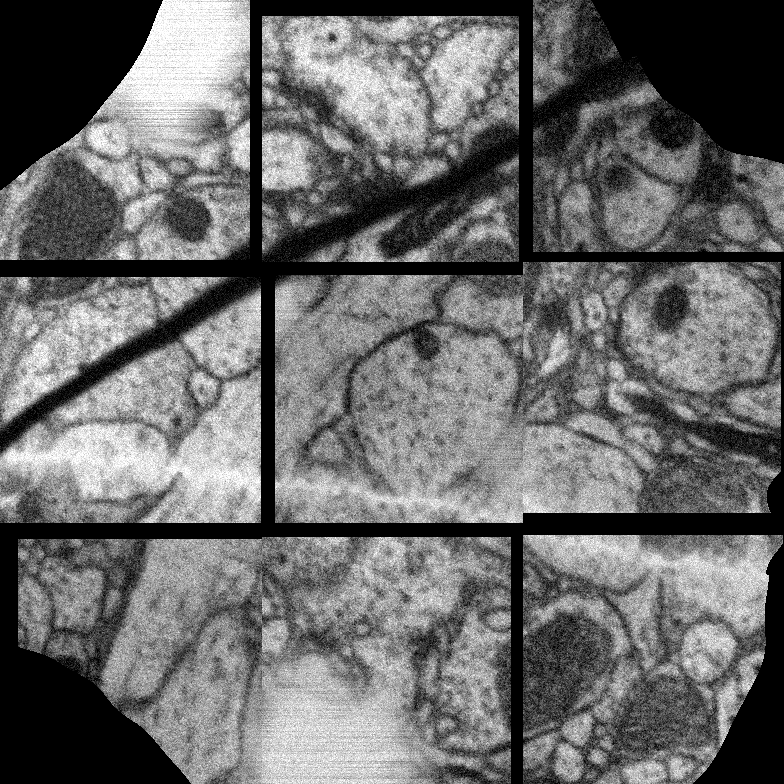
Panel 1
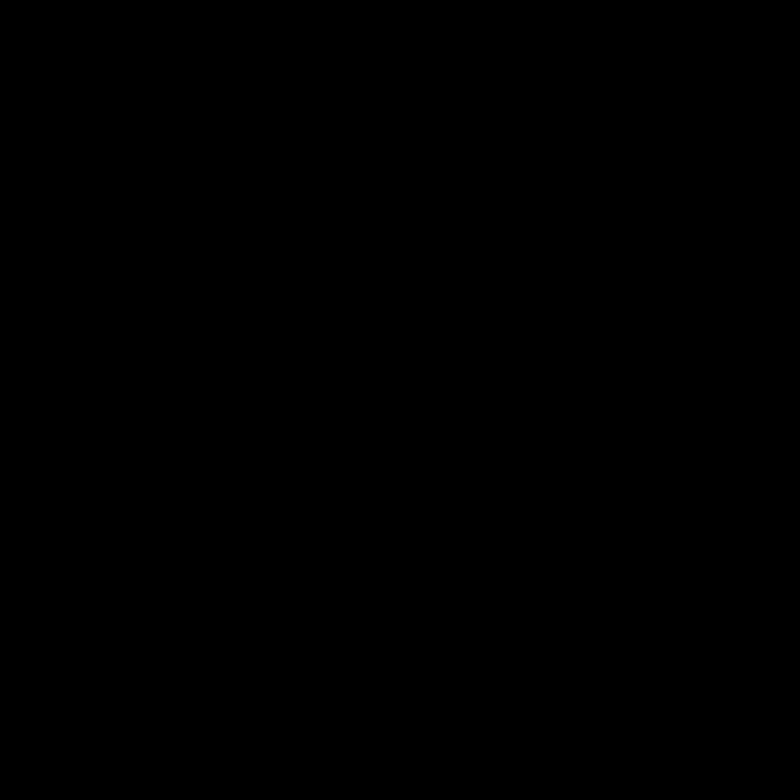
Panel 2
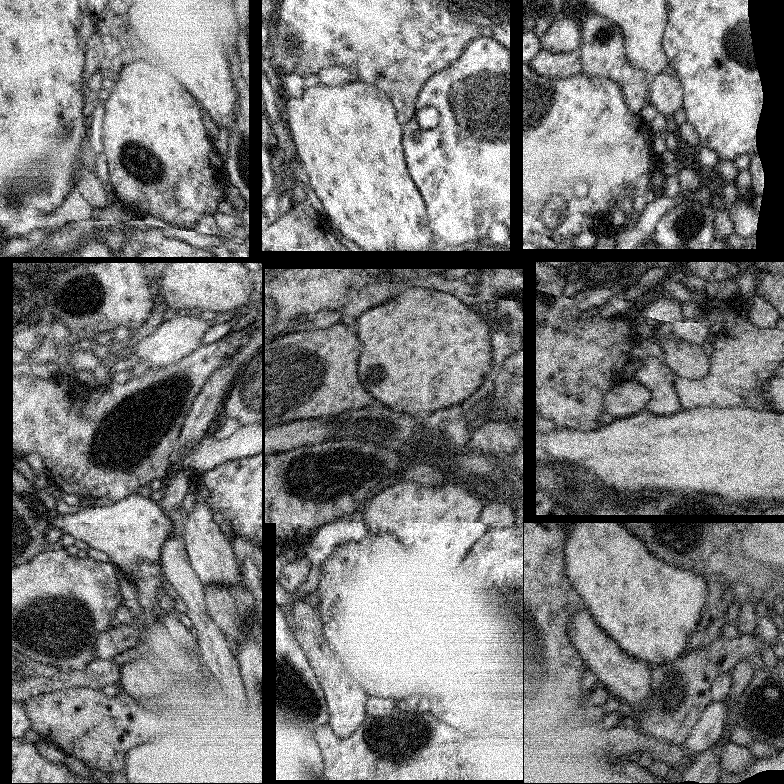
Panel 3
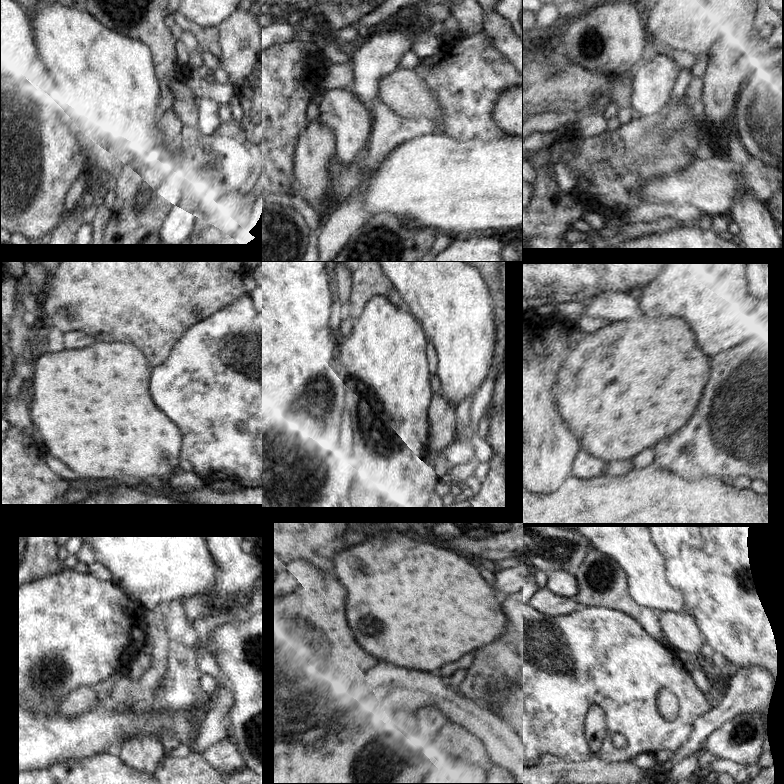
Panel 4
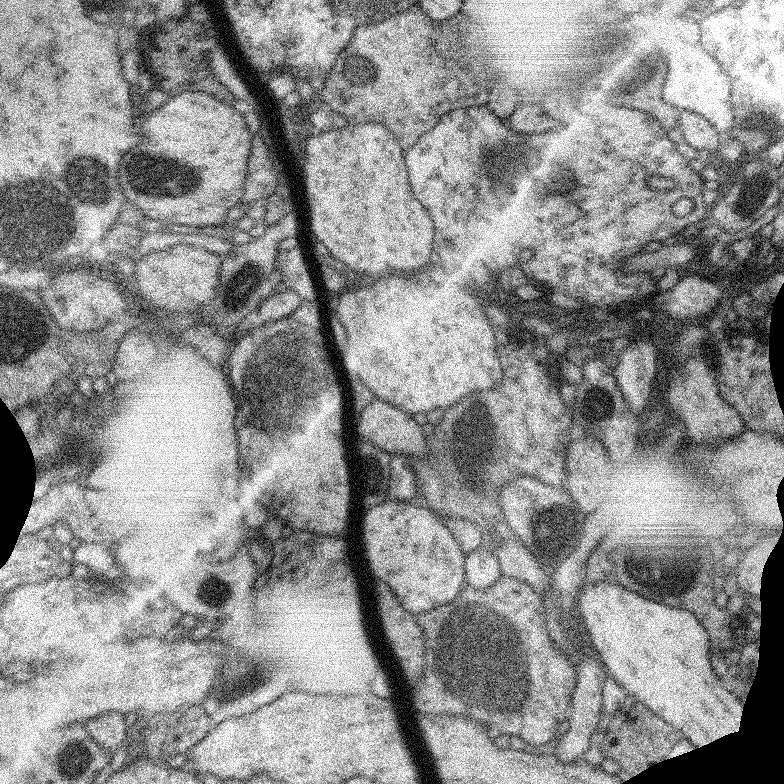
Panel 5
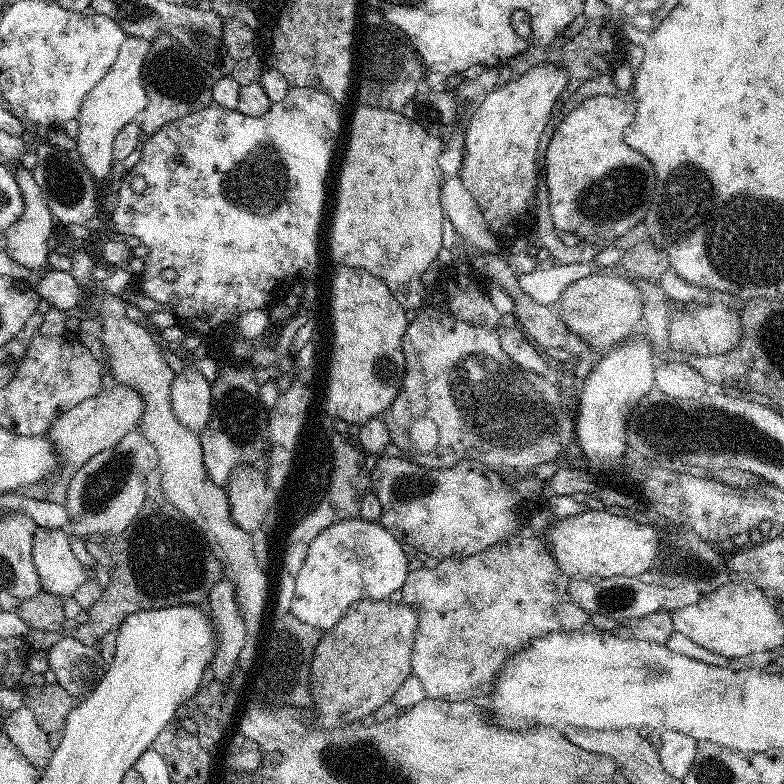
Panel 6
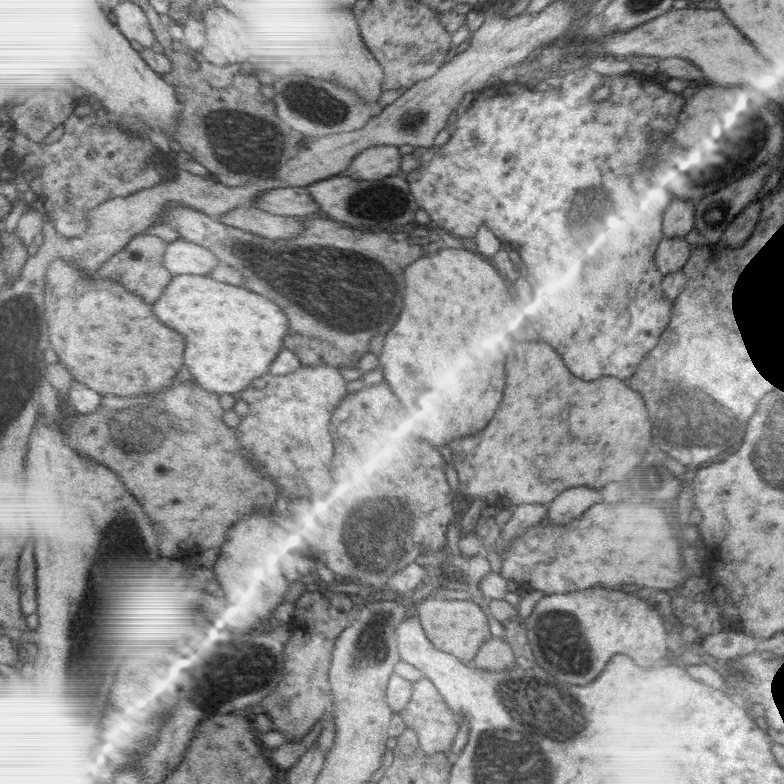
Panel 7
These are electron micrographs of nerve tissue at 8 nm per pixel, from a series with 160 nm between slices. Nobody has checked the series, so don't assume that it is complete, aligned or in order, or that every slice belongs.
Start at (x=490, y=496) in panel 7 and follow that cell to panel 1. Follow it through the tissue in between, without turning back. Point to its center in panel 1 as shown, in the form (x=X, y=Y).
(x=564, y=498)

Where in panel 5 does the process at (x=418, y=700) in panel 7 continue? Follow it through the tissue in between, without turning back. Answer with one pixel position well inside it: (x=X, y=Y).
(x=80, y=300)

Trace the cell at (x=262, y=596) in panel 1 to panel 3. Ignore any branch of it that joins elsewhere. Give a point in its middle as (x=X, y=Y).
(x=628, y=398)

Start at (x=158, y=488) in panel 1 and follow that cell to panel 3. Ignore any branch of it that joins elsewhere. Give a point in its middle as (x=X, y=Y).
(x=651, y=607)

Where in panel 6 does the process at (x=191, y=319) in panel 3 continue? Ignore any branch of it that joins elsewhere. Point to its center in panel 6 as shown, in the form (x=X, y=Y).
(x=678, y=381)

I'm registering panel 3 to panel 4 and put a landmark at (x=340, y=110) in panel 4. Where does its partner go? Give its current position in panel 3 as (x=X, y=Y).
(x=643, y=384)

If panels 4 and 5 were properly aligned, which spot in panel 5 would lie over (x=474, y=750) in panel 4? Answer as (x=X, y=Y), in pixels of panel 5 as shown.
(x=449, y=512)

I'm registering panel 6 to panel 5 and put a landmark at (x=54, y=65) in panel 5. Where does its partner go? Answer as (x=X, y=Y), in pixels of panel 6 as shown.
(x=717, y=50)

